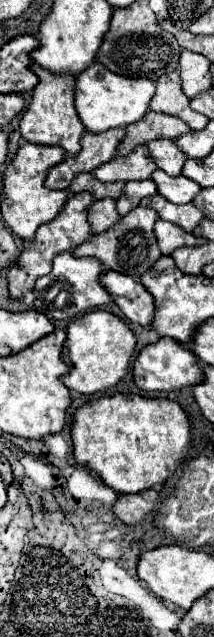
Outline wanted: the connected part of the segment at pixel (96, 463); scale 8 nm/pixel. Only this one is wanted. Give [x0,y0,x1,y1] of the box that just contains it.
[72,395,190,493]

